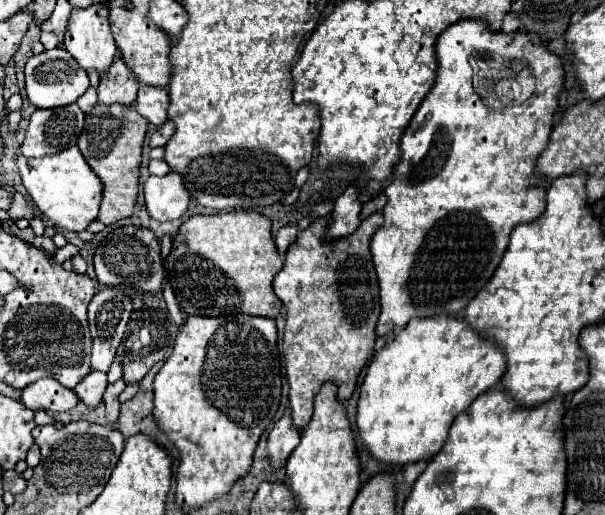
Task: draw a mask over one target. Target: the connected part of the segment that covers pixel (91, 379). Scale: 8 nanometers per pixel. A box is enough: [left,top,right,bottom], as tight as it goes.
[74,373,106,409]

